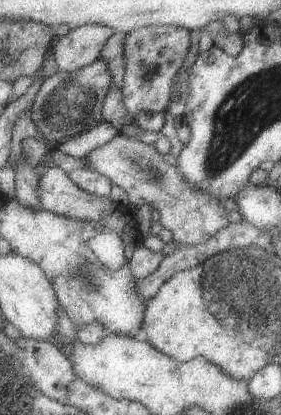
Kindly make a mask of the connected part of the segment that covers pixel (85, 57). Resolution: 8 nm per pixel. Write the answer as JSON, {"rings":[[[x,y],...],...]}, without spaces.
{"rings":[[[95,23],[72,28],[53,47],[58,71],[74,72],[101,58],[101,49],[115,35],[113,27]]]}

